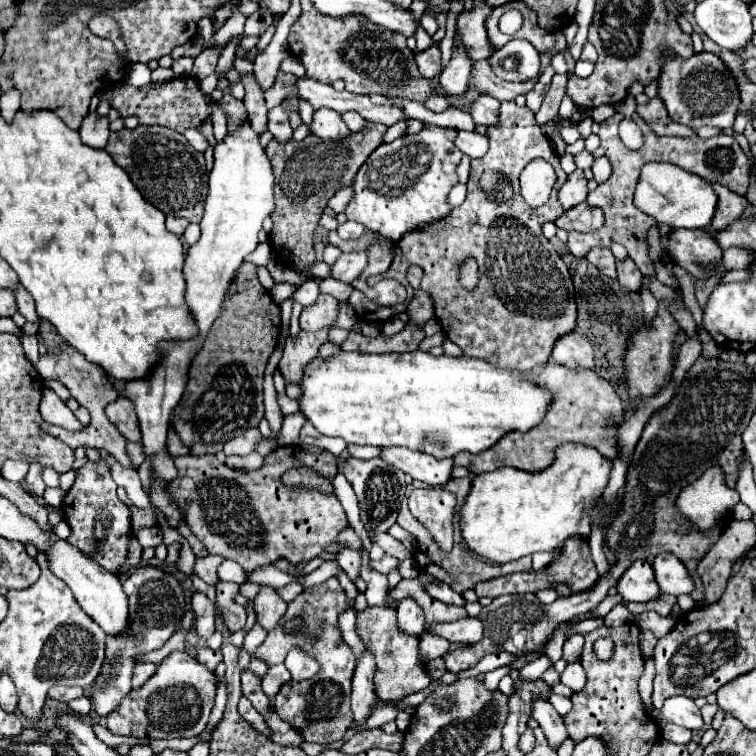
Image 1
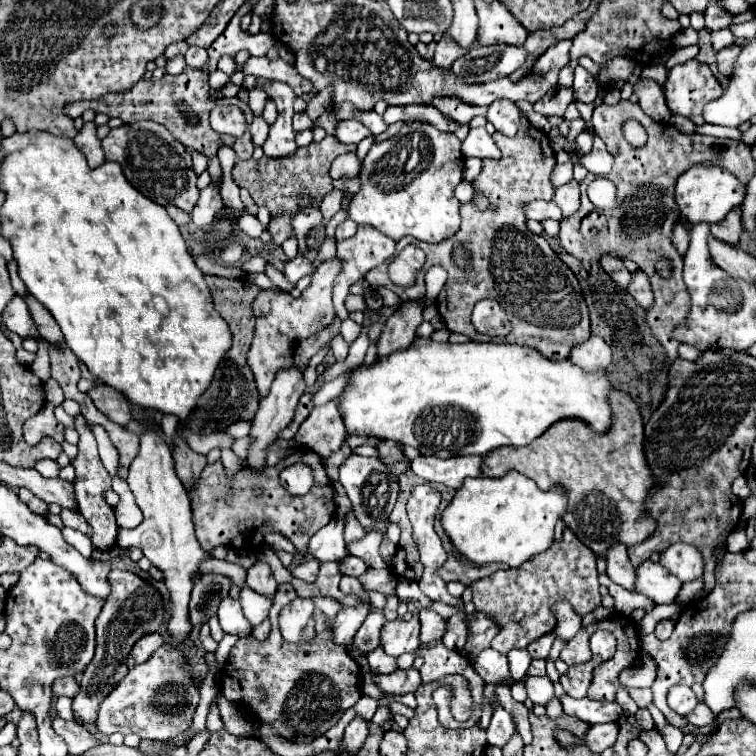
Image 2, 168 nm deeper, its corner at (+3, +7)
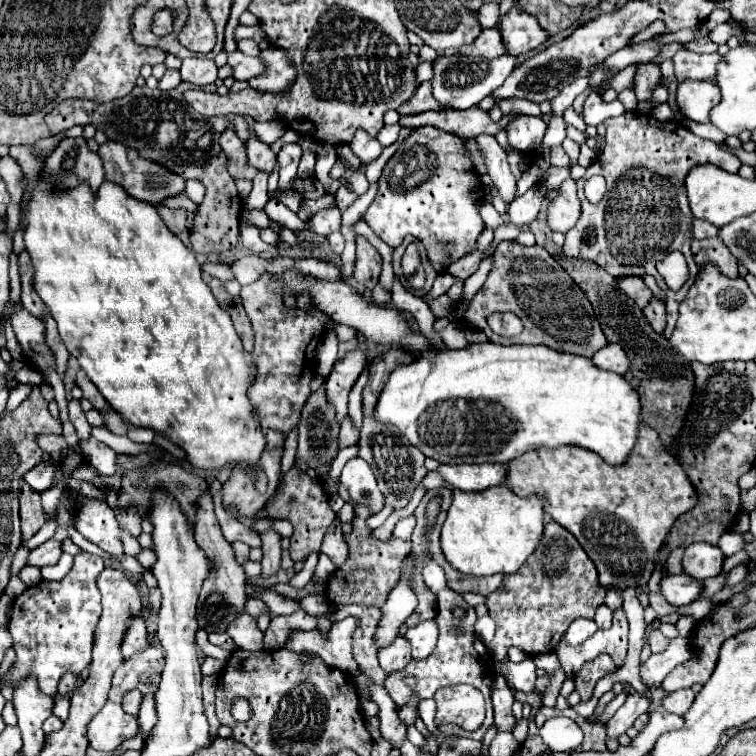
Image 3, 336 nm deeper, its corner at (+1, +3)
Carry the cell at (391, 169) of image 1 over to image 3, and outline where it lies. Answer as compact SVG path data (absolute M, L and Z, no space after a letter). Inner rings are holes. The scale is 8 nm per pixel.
M435 127L413 129L383 167L377 195L361 217L389 247L401 245L407 235L419 239L439 273L449 267L449 259L453 263L471 253L485 229L477 211L477 175L473 163L463 157L461 145L459 137Z

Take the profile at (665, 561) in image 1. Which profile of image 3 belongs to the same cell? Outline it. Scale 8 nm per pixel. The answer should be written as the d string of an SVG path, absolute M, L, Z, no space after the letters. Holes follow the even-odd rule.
M693 543L685 549L683 555L683 573L689 577L695 577L697 581L703 581L707 577L715 577L721 571L725 555L719 547L707 545L707 543Z

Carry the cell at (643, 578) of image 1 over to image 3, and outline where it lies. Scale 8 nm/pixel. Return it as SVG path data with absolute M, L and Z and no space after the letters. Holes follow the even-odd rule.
M685 573L667 575L659 583L659 593L673 607L681 607L681 605L693 603L699 597L699 591L701 591L701 583L691 579L691 577L687 577Z

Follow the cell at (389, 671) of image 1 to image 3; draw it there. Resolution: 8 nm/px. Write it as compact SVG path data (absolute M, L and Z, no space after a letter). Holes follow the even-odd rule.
M255 589L253 597L263 599L263 601L267 603L267 607L271 609L273 615L291 615L291 613L295 613L297 609L301 609L301 603L299 603L297 599L281 597L281 595L277 595L277 593L269 591L269 589L263 589L261 593L259 593L259 589Z

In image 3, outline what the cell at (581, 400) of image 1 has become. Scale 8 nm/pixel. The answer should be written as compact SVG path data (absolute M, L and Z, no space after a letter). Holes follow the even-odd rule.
M639 423L639 437L633 447L633 453L627 457L629 461L613 467L605 463L597 453L577 447L577 445L561 445L561 447L545 447L523 453L515 461L507 463L507 487L517 495L537 493L545 497L547 507L545 513L553 517L561 527L571 531L575 539L583 545L585 553L593 559L601 585L617 585L619 589L631 585L647 585L649 573L653 571L653 561L657 559L657 551L661 549L671 525L675 519L693 509L697 503L697 495L693 485L687 481L685 471L661 445L655 429L645 423Z

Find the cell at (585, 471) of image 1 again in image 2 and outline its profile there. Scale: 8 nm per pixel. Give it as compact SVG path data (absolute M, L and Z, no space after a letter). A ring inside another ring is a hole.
M511 471L501 479L467 479L449 507L441 513L441 525L455 549L467 561L475 565L495 561L519 567L523 561L543 553L547 545L553 543L553 529L565 507L567 495L563 489L553 487L551 491L541 491L535 481Z

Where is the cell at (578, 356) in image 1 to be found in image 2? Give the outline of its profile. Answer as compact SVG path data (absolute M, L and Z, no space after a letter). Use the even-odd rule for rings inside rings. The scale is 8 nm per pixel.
M591 335L585 343L571 349L569 359L585 371L607 369L611 365L611 347L597 335Z

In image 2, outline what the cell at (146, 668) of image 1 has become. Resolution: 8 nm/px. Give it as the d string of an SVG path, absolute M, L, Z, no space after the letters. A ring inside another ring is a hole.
M147 633L147 637L141 637L135 643L135 649L131 649L131 657L127 657L127 667L135 667L139 663L145 663L153 651L157 651L165 643L161 633Z

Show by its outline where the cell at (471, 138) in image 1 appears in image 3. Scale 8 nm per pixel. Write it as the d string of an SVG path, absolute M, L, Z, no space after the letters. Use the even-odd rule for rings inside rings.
M477 135L475 137L477 149L483 157L483 163L487 167L487 175L493 179L495 187L499 189L505 203L511 203L515 197L515 177L509 171L507 153L499 147L497 139L493 135Z

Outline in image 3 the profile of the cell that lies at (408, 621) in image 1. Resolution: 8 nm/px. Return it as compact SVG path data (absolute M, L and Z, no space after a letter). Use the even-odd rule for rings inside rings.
M399 633L389 645L381 647L379 651L379 665L385 673L401 671L411 661L411 645L405 641L405 637Z

